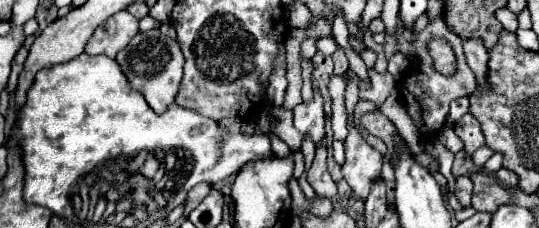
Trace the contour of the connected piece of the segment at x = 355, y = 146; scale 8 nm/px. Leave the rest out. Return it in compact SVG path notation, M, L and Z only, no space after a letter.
M351 70L347 71L351 82L345 94L346 108L348 110L348 136L346 136L346 162L342 166L344 180L356 192L360 200L366 200L370 188L376 180L382 178L382 154L372 150L370 144L358 134L354 126L354 107L359 100L359 77Z

